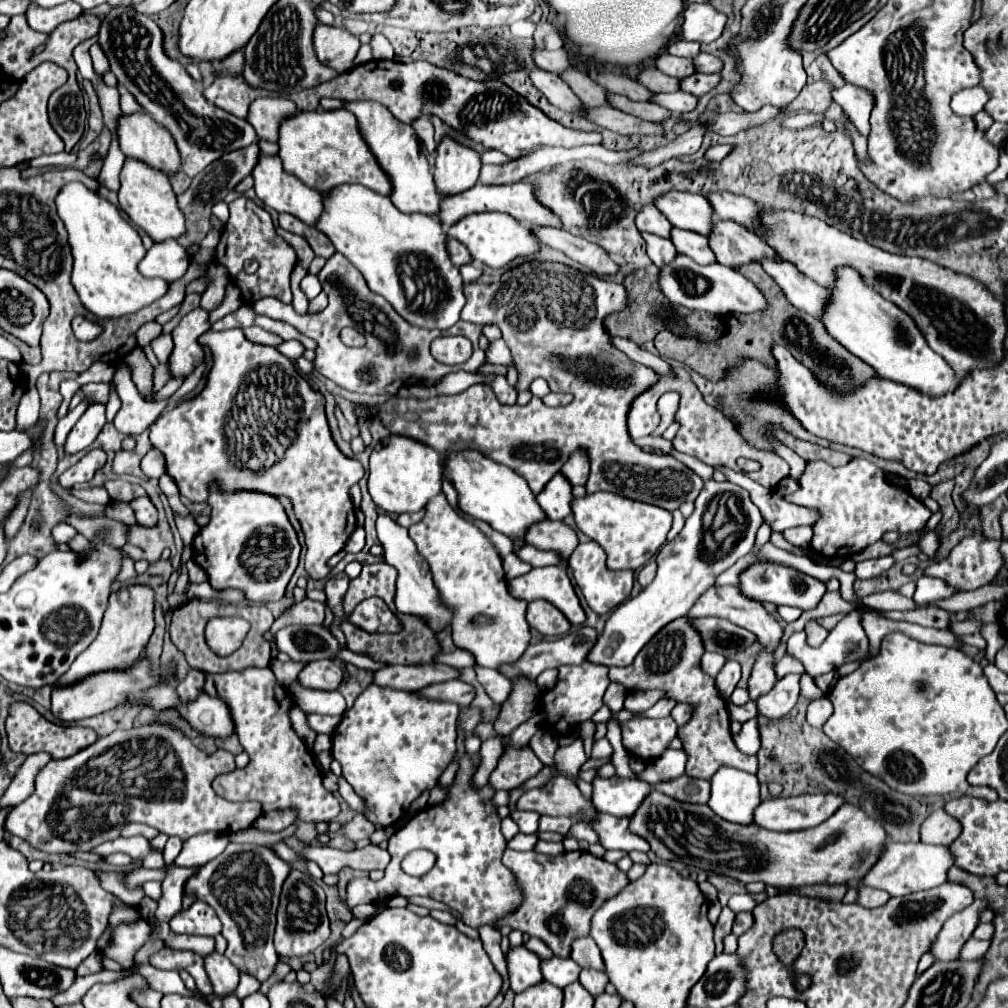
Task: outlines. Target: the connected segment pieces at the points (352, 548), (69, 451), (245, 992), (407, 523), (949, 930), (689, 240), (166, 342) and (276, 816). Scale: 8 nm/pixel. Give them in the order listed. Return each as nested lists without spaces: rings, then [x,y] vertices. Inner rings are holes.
[[[355,529],[353,535],[349,537],[347,545],[345,545],[345,553],[359,553],[363,547],[365,547],[365,531]]]
[[[101,403],[89,405],[89,409],[83,413],[83,417],[77,421],[77,425],[71,429],[65,441],[65,455],[75,455],[87,449],[95,441],[103,425],[105,425],[105,405]]]
[[[241,973],[241,981],[239,981],[239,987],[237,987],[235,995],[243,1001],[243,999],[249,997],[251,993],[255,993],[259,987],[261,987],[261,985],[259,985],[259,981],[257,981],[255,977],[251,977],[251,975],[247,975],[247,973]]]
[[[417,511],[417,513],[403,513],[403,515],[399,515],[395,521],[397,521],[397,523],[401,523],[401,527],[409,529],[413,523],[417,523],[417,521],[421,521],[421,519],[423,519],[423,513],[425,513],[425,511]]]
[[[975,899],[967,909],[955,913],[945,921],[941,933],[937,935],[937,941],[933,943],[933,949],[929,951],[935,961],[953,961],[959,957],[961,945],[971,937],[971,933],[979,925],[981,909],[987,909],[987,903],[983,899]]]
[[[673,227],[671,229],[671,241],[679,253],[689,255],[695,263],[699,263],[699,265],[715,263],[715,255],[709,249],[707,237],[701,237],[699,233],[693,233],[693,231],[683,231],[683,229]]]
[[[159,335],[153,343],[151,343],[155,355],[157,355],[157,361],[161,365],[165,365],[169,361],[169,355],[171,355],[171,349],[173,349],[173,341],[171,341],[171,335]]]
[[[269,811],[269,813],[263,813],[253,823],[253,827],[259,829],[259,831],[277,833],[277,831],[287,829],[291,823],[295,823],[295,813],[289,813],[289,811]]]

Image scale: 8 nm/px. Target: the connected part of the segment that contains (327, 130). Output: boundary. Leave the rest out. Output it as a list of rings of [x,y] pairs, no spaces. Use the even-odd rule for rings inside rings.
[[[347,109],[335,111],[301,111],[291,117],[285,117],[279,127],[279,157],[287,173],[299,177],[307,187],[327,193],[343,183],[361,183],[381,195],[391,193],[389,177],[379,167],[377,159],[363,141],[355,115]],[[329,175],[329,177],[321,177]]]

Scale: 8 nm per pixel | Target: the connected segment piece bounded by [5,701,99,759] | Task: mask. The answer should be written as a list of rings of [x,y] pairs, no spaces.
[[[13,701],[9,705],[9,715],[5,721],[5,731],[7,731],[7,741],[9,741],[9,749],[15,753],[23,753],[23,755],[33,755],[33,753],[49,753],[51,759],[67,759],[75,753],[79,753],[81,749],[93,745],[99,735],[89,729],[89,727],[63,727],[63,725],[55,725],[51,721],[47,721],[45,717],[41,717],[29,703],[25,701]]]

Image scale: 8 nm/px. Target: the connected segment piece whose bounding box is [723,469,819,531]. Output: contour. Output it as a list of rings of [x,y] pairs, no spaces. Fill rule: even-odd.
[[[723,469],[727,479],[731,483],[737,483],[739,487],[747,489],[751,495],[751,501],[759,507],[761,515],[765,521],[771,525],[773,531],[785,531],[789,527],[799,527],[799,525],[815,525],[819,513],[815,513],[809,507],[799,507],[793,503],[787,503],[777,491],[765,489],[755,481],[749,481],[743,473],[735,473],[731,469]]]

